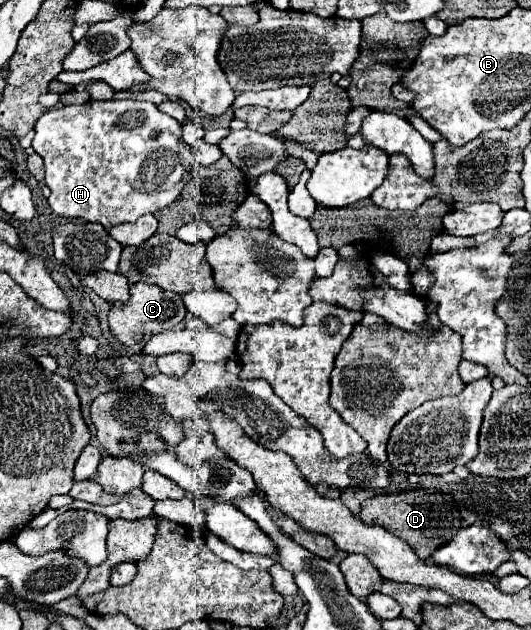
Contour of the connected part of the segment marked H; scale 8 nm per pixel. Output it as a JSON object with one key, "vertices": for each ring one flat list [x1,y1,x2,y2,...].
{"vertices":[[111,99,111,101,87,101,83,105,63,105,63,107,55,107,49,109,47,113,43,113,37,121,35,121,35,139,33,139,33,149,43,157,45,161,45,185,51,189,49,195,49,207,55,215,59,217,71,217,71,219,85,219,85,221,95,221,101,223,105,229,113,227,113,225,121,225,121,223,135,223,139,217,155,213,167,205,171,205,179,193,183,191,185,183,191,179,191,169,195,165,193,155,191,155,191,147,187,145,187,141,183,139,183,131,181,131,181,123,169,115,165,115,163,111,157,109,157,105,147,103,147,101,133,101,133,99]]}

